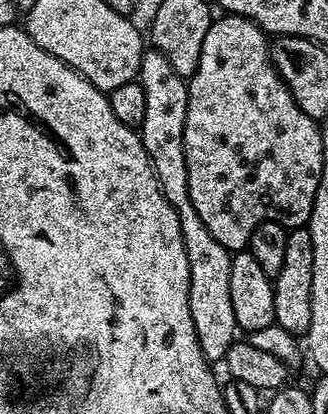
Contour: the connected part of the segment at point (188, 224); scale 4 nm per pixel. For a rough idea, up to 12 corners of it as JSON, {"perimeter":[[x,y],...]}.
{"perimeter":[[144,51],[145,154],[181,222],[189,314],[208,362],[239,327],[227,251],[189,198],[188,81]]}

